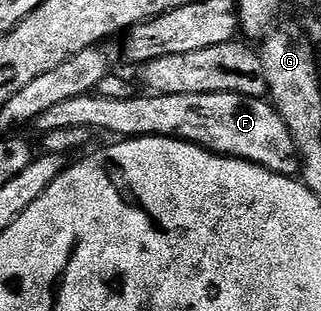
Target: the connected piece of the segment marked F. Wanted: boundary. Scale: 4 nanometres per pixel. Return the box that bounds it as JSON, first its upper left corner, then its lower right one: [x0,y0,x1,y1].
[33,93,297,173]

